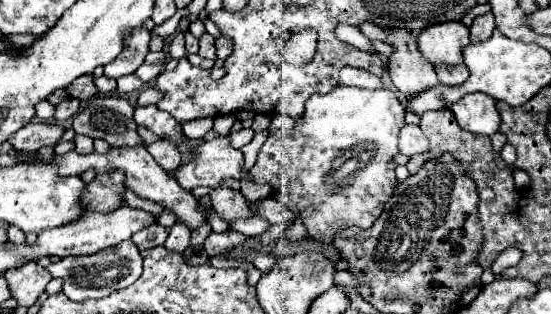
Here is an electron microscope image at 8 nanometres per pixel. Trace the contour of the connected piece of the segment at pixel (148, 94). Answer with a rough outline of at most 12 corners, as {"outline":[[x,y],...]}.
{"outline":[[148,87],[140,93],[138,105],[154,105],[164,97]]}

